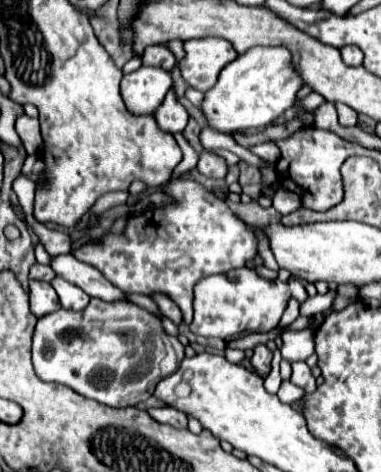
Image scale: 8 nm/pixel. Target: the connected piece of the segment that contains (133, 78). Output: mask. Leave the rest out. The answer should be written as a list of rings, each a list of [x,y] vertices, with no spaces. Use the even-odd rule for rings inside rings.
[[[140,66],[138,70],[124,74],[120,84],[126,106],[138,114],[154,114],[170,86],[172,86],[170,72],[158,66]]]

